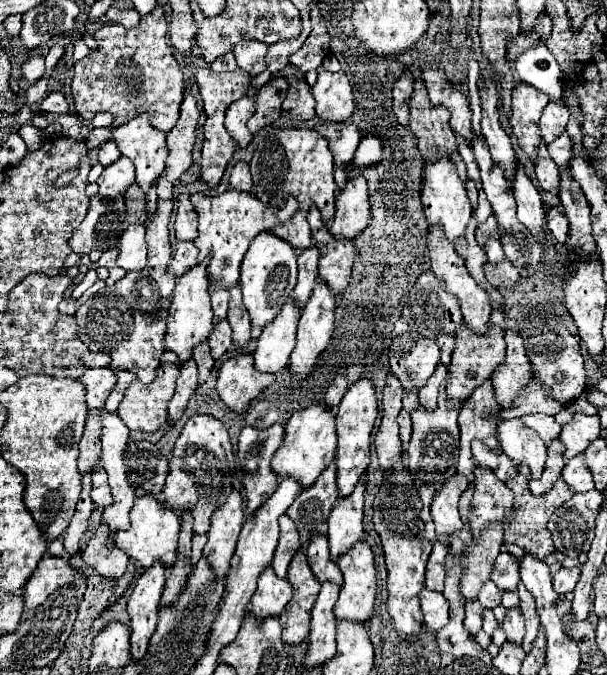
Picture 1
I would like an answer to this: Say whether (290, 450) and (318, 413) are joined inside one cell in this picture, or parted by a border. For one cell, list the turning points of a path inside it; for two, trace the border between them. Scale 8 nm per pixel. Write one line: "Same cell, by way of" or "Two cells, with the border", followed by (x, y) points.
Same cell, by way of (304, 431)

